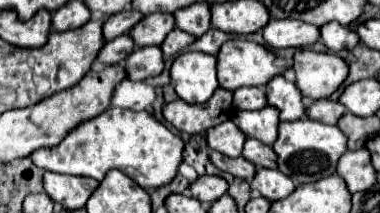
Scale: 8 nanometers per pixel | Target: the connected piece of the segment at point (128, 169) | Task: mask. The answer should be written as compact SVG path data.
M109 107L99 117L81 123L57 147L39 149L31 153L31 159L37 167L53 173L81 175L101 181L109 169L119 169L143 189L157 189L161 185L167 185L175 177L181 157L181 137L171 133L147 111L131 111L119 107Z

